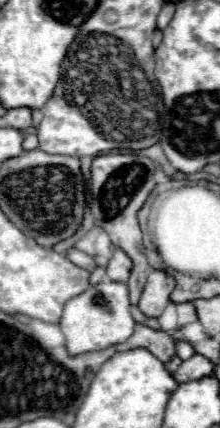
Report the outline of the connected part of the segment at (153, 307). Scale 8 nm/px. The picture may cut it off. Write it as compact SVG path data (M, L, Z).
M151 270L147 276L147 284L141 292L139 298L139 310L147 316L147 318L159 318L161 312L165 310L165 306L171 302L169 294L173 290L175 282L171 276L167 276L165 272L159 270Z

